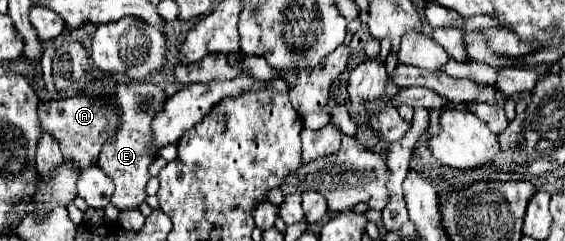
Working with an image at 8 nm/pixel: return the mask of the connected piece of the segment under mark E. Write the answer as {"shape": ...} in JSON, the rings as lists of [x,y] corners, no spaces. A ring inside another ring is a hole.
{"shape":[[[135,82],[133,84],[117,84],[115,90],[117,90],[115,104],[117,104],[117,114],[121,118],[121,128],[117,130],[115,136],[111,136],[105,142],[97,166],[105,174],[109,174],[115,182],[115,194],[113,194],[111,202],[119,210],[133,210],[133,208],[139,208],[147,198],[145,186],[147,186],[147,180],[151,178],[147,168],[155,158],[149,154],[149,146],[153,142],[149,124],[151,124],[153,116],[163,110],[167,96],[155,84],[135,84]]]}

